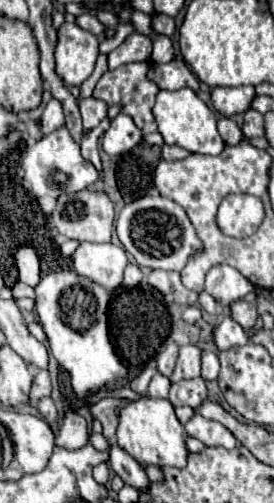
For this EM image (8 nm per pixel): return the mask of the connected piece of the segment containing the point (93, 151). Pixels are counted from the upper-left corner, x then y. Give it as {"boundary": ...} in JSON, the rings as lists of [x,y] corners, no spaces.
{"boundary":[[[105,117],[98,127],[90,130],[89,134],[80,142],[80,150],[84,159],[90,161],[100,172],[102,170],[102,162],[98,150],[99,136],[105,133],[110,127],[110,119]]]}

